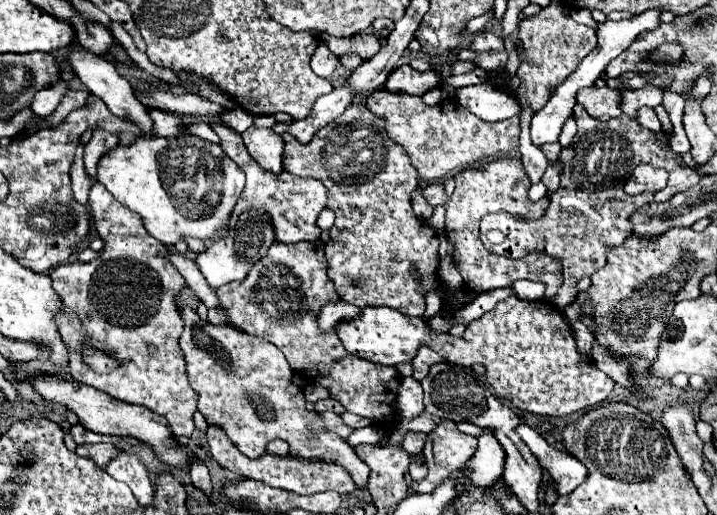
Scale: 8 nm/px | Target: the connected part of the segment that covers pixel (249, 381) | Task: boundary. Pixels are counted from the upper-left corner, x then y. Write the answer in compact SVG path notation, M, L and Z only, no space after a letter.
M179 307L179 315L185 323L179 347L187 363L187 377L197 393L197 409L209 425L221 425L247 457L259 457L271 439L283 439L291 447L289 453L297 457L327 457L327 461L339 461L339 465L349 469L359 489L365 489L369 477L367 465L345 439L321 427L323 417L319 413L305 409L303 389L293 383L295 373L275 345L229 325L211 325L191 307Z

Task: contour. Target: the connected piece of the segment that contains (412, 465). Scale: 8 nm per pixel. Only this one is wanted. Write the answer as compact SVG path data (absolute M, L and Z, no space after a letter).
M415 455L411 457L409 461L409 475L411 479L417 483L417 481L423 481L427 477L427 465L423 461L423 455Z

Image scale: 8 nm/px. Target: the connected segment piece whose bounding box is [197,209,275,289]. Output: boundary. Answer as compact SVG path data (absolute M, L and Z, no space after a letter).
M247 209L239 215L239 225L229 229L223 237L211 243L203 253L197 255L197 265L207 283L215 289L227 285L229 281L241 281L249 269L267 253L267 249L275 243L275 231L271 225L271 217L263 209Z

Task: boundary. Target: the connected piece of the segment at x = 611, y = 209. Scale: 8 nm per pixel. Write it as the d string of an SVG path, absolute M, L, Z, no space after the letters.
M581 105L573 107L573 119L577 121L577 135L569 147L561 149L559 159L563 161L561 189L551 197L551 205L541 219L525 221L511 213L491 213L481 219L481 241L483 245L503 257L525 257L527 253L545 253L561 261L563 285L551 299L557 307L565 309L577 297L577 281L585 275L593 275L605 265L607 251L621 245L629 233L631 223L627 217L635 207L635 197L623 191L623 179L633 173L639 163L651 163L669 171L673 193L689 189L701 177L691 171L679 153L669 149L669 137L657 135L637 123L633 117L625 117L621 131L615 133L609 123L593 119Z

